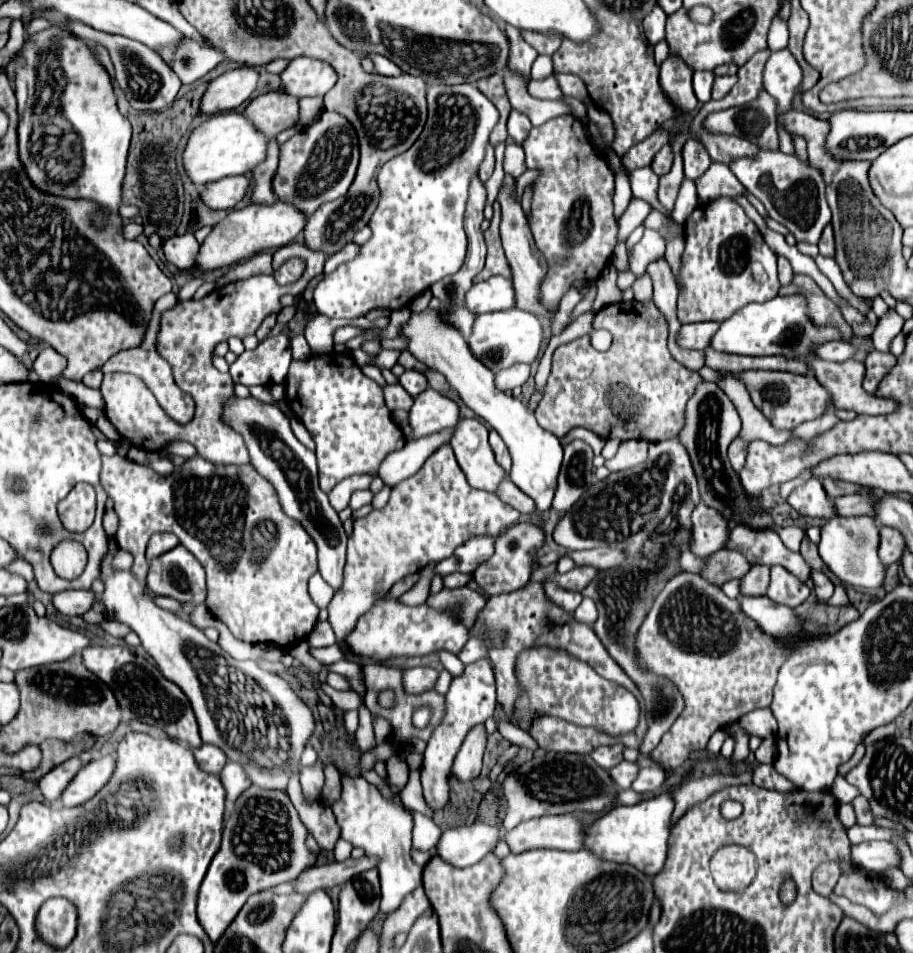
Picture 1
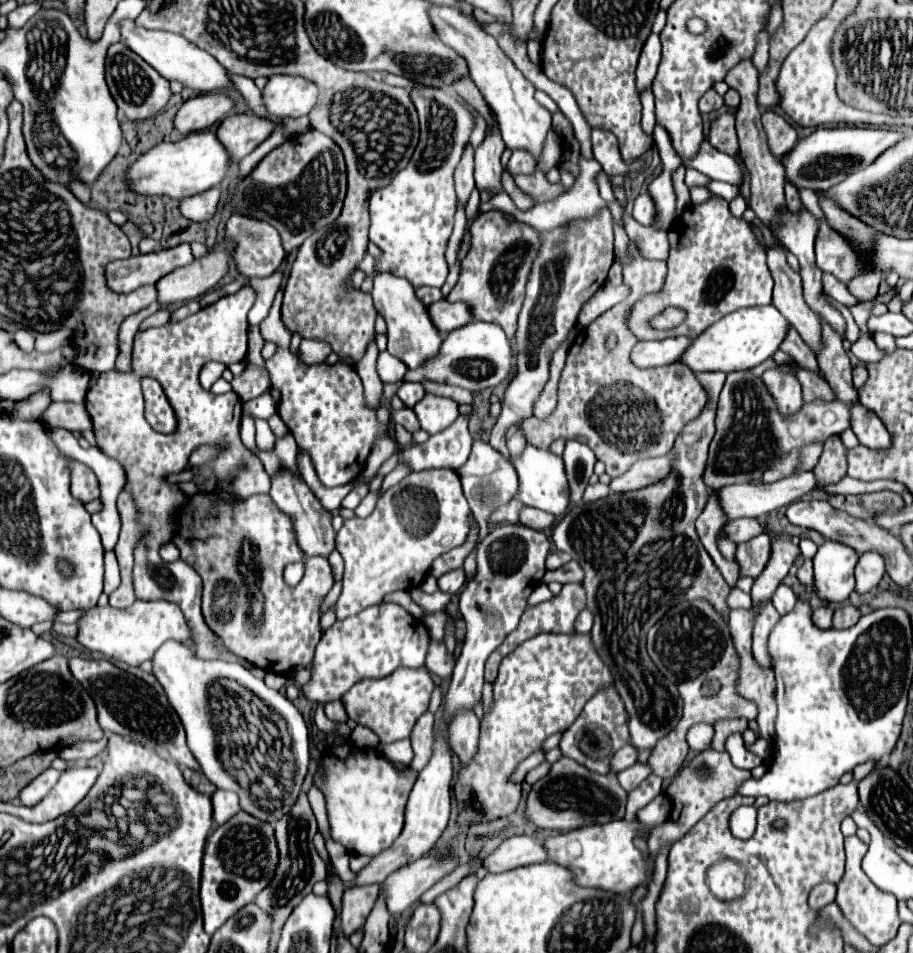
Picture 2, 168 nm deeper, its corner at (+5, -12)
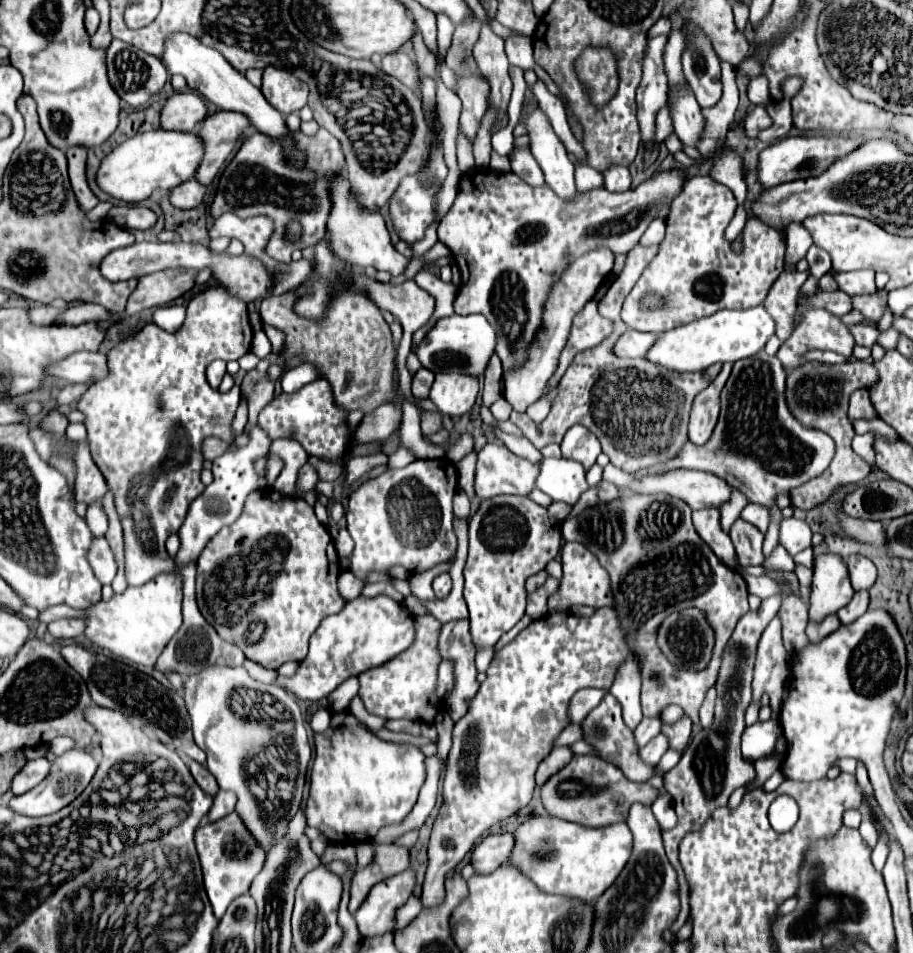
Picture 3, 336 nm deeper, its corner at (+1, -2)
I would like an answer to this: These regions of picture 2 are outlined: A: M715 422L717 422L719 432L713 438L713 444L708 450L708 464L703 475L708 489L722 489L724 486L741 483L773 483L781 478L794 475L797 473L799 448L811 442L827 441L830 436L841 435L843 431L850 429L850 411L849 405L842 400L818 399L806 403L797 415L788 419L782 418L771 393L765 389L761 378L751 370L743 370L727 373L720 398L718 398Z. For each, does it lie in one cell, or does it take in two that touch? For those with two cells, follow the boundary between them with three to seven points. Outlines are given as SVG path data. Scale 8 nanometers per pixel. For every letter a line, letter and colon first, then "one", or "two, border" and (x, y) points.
A: one

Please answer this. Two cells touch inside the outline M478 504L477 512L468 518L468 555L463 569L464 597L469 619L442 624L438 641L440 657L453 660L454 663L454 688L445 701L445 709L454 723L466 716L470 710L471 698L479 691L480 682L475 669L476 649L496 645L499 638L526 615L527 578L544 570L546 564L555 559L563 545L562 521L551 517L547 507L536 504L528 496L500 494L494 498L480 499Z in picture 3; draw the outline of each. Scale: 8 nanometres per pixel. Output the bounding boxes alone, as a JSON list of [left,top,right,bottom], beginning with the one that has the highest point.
[[463,494,562,649],[438,619,480,723]]

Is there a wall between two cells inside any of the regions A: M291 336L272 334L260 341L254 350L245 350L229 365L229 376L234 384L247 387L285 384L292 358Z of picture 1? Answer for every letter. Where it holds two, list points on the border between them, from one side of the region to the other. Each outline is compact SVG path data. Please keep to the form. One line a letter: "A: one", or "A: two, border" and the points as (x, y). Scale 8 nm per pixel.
A: one

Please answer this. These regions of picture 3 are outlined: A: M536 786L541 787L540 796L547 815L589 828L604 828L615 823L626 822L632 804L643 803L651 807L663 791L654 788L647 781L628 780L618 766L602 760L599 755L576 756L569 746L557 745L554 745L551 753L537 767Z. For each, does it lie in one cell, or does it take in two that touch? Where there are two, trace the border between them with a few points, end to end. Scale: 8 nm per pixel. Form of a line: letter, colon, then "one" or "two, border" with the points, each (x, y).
A: two, border (575, 755), (558, 771), (552, 774), (541, 787)

